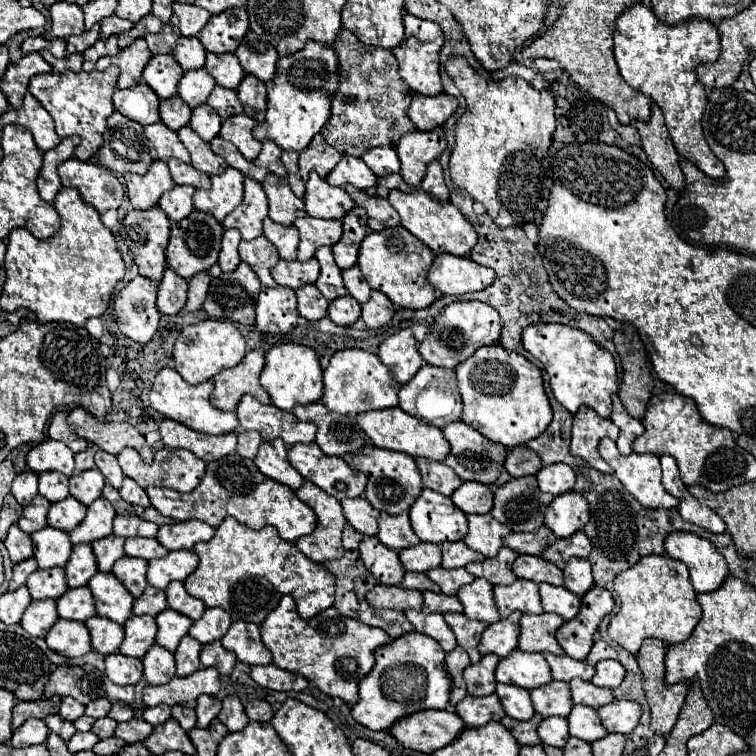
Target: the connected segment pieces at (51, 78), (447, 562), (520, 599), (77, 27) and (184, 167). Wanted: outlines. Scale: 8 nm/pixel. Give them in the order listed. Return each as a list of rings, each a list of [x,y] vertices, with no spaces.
[[[111,65],[107,71],[65,71],[65,73],[43,73],[31,77],[29,91],[31,95],[49,111],[55,121],[55,131],[61,139],[79,135],[81,143],[75,149],[75,157],[81,161],[89,161],[103,143],[103,133],[107,129],[107,119],[115,111],[113,107],[113,91],[117,89],[119,67]]]
[[[445,541],[441,545],[443,551],[443,567],[445,569],[455,569],[455,567],[465,567],[471,561],[483,561],[485,557],[481,553],[475,553],[473,549],[469,549],[463,541]]]
[[[517,579],[513,585],[507,585],[507,587],[495,585],[493,597],[495,597],[495,605],[497,605],[501,617],[511,615],[513,611],[535,613],[535,615],[539,615],[543,611],[541,601],[539,601],[537,583],[533,583],[533,581]]]
[[[59,1],[49,7],[51,13],[51,31],[47,31],[43,37],[57,39],[57,37],[71,37],[83,33],[83,11],[75,3]]]
[[[169,159],[167,163],[169,163],[171,177],[177,185],[193,185],[193,187],[201,187],[201,189],[211,189],[209,175],[203,175],[193,165],[183,163],[179,159]]]

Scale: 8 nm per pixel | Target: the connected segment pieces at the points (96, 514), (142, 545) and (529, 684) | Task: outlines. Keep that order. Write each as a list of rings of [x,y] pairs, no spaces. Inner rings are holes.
[[[99,497],[93,505],[87,507],[87,517],[69,533],[71,543],[73,545],[93,543],[95,539],[111,535],[113,517],[115,517],[113,505],[107,499]]]
[[[129,537],[125,539],[125,553],[129,557],[141,557],[141,559],[161,559],[169,551],[157,541],[157,539],[145,539],[145,537]]]
[[[513,649],[497,665],[495,677],[499,683],[511,683],[523,689],[535,689],[551,681],[551,671],[541,653]]]

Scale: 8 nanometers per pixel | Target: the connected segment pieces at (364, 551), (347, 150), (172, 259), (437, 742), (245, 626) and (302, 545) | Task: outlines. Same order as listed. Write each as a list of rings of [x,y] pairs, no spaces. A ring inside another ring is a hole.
[[[363,537],[361,545],[361,559],[371,569],[381,585],[399,585],[405,569],[397,557],[397,553],[385,547],[377,537]]]
[[[347,29],[339,31],[333,47],[339,55],[341,83],[331,103],[331,117],[327,125],[323,125],[321,135],[339,153],[353,157],[361,157],[365,151],[379,145],[397,147],[399,139],[413,131],[415,125],[407,117],[413,91],[401,79],[395,55],[389,49],[367,47],[365,43],[359,43],[359,39]]]
[[[195,209],[191,215],[187,215],[185,219],[181,219],[171,227],[167,265],[185,279],[191,279],[199,271],[207,271],[213,263],[217,263],[217,255],[221,251],[221,235],[223,235],[223,225],[217,219],[213,219],[213,215]]]
[[[427,709],[401,717],[391,727],[391,735],[407,749],[433,753],[457,739],[463,729],[463,721],[453,711]]]
[[[247,621],[231,623],[221,643],[227,651],[233,651],[237,659],[245,665],[269,665],[271,663],[271,653],[265,649],[261,635],[259,635],[259,627],[255,623],[247,623]]]
[[[305,481],[297,489],[297,497],[303,503],[309,503],[309,507],[317,515],[315,531],[301,537],[299,541],[295,541],[299,551],[315,563],[339,559],[343,555],[341,531],[347,523],[347,519],[341,511],[341,503],[335,497],[327,495],[323,489],[319,489],[311,481]]]

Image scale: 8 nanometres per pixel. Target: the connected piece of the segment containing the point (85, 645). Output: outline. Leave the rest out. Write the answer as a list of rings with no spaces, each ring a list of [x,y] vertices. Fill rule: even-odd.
[[[57,619],[45,637],[49,649],[63,657],[81,657],[91,651],[89,631],[81,621]]]

